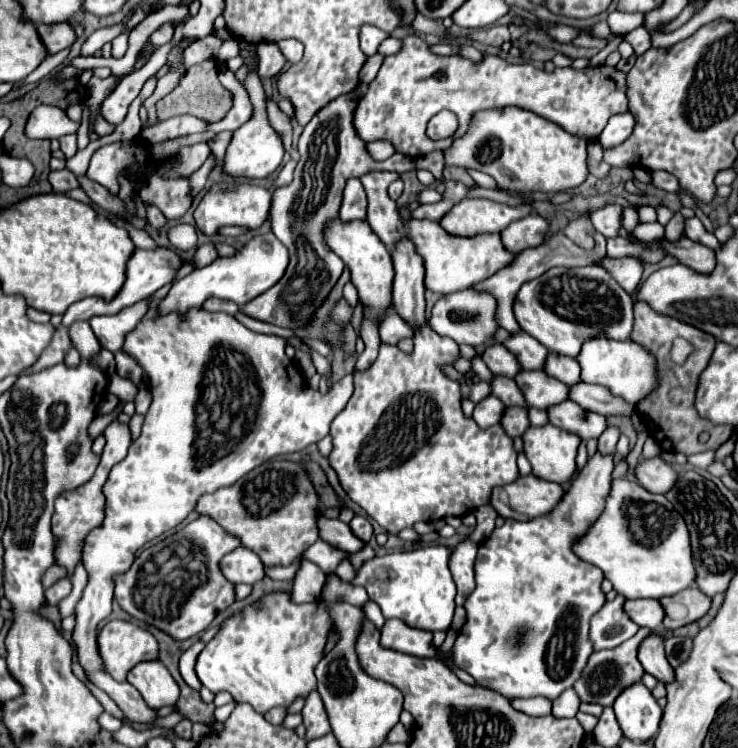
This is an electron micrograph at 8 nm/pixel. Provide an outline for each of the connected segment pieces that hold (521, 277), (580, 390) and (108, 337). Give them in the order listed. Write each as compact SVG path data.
M562 230L556 232L552 238L544 240L540 246L528 248L528 250L520 252L508 266L504 266L502 270L498 270L492 278L486 278L484 282L476 284L474 288L476 288L476 290L488 290L488 292L492 292L492 294L498 298L498 304L500 304L500 306L498 306L498 314L496 314L496 316L498 316L498 324L500 324L502 328L506 328L508 332L516 334L516 332L520 332L520 326L518 326L518 322L516 322L516 316L512 314L512 302L514 302L514 298L516 298L516 290L520 290L520 286L522 286L524 282L528 282L528 280L532 280L532 278L538 278L540 274L548 272L548 270L554 268L554 266L568 266L568 268L580 266L580 246L576 246Z
M580 382L570 388L570 400L580 404L588 412L596 412L602 416L628 416L632 418L636 414L636 406L630 402L624 402L624 398L614 398L610 390L604 390L604 386L586 384Z
M142 300L142 302L136 302L134 306L120 310L118 314L90 318L90 326L100 346L110 352L118 352L124 346L126 334L136 328L136 324L142 320L146 310L148 310L148 300Z

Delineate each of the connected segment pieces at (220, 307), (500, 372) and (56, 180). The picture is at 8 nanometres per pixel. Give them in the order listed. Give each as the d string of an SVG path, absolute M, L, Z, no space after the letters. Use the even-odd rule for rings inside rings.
M210 298L204 302L202 306L204 310L208 312L228 312L228 314L238 314L238 306L234 302L228 302L228 300L216 300L216 298Z
M492 344L486 348L486 352L482 354L482 360L486 362L486 366L492 370L492 374L496 376L506 376L506 378L514 378L522 366L520 362L516 362L514 354L508 352L502 344Z
M64 168L64 170L56 170L56 172L50 172L48 180L50 180L54 192L60 192L60 194L64 194L64 192L80 186L76 174L72 174L72 172L66 170L66 168Z

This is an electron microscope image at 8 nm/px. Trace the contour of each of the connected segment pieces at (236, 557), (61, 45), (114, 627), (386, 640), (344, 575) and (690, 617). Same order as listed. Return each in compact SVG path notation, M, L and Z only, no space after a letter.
M240 546L222 558L220 568L222 568L222 574L234 584L240 584L240 582L254 584L262 580L264 566L256 552Z
M56 24L56 26L38 26L38 34L48 48L48 54L56 54L60 50L70 48L76 42L76 32L70 24Z
M110 620L102 628L98 632L98 646L104 668L120 682L126 680L126 674L138 662L158 658L156 638L148 630L124 620Z
M386 620L380 644L384 648L404 652L410 656L420 656L420 658L436 656L436 648L432 644L432 632L410 628L400 620Z
M344 558L342 562L340 562L340 566L334 570L334 574L336 576L340 576L342 580L354 580L354 576L356 576L356 570L354 570L354 566L352 566L352 562L348 560L348 558Z
M698 586L682 590L680 594L674 594L674 596L662 598L660 602L666 612L664 626L668 626L670 630L676 630L690 622L696 622L712 606L712 598L706 596Z

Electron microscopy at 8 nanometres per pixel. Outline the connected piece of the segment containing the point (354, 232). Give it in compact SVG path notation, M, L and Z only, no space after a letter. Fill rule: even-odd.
M340 220L330 222L326 230L326 244L344 260L344 264L352 272L352 282L358 288L360 302L364 306L364 320L360 326L360 336L366 344L366 350L360 354L356 362L356 370L368 368L368 362L374 362L378 356L378 346L380 346L380 336L378 336L378 326L386 312L392 306L392 276L394 276L394 264L388 248L380 242L380 238L374 234L374 230L368 226L368 222L348 222L342 224Z

